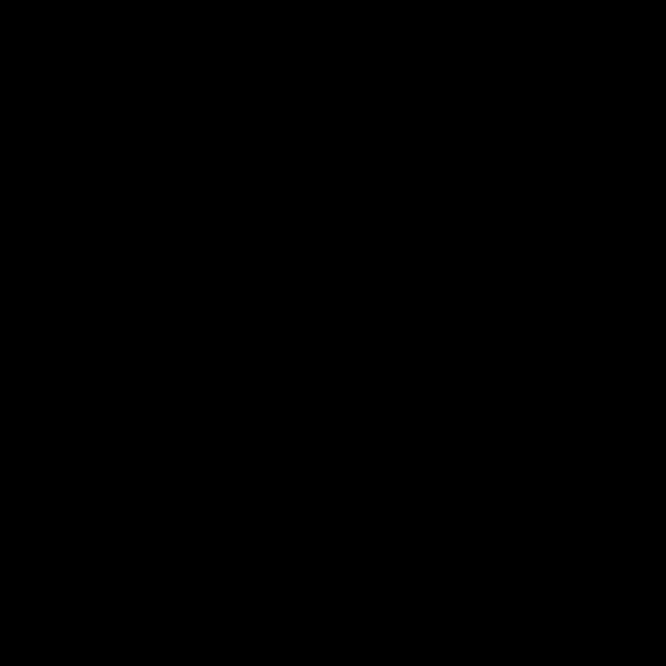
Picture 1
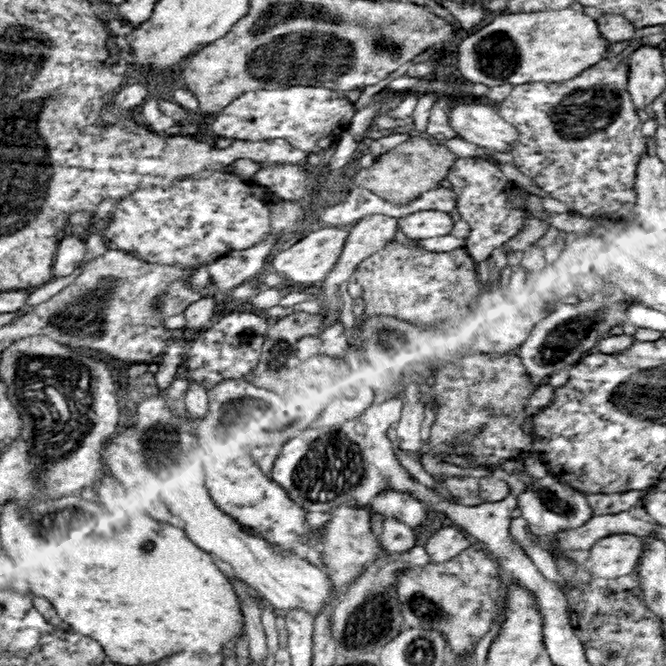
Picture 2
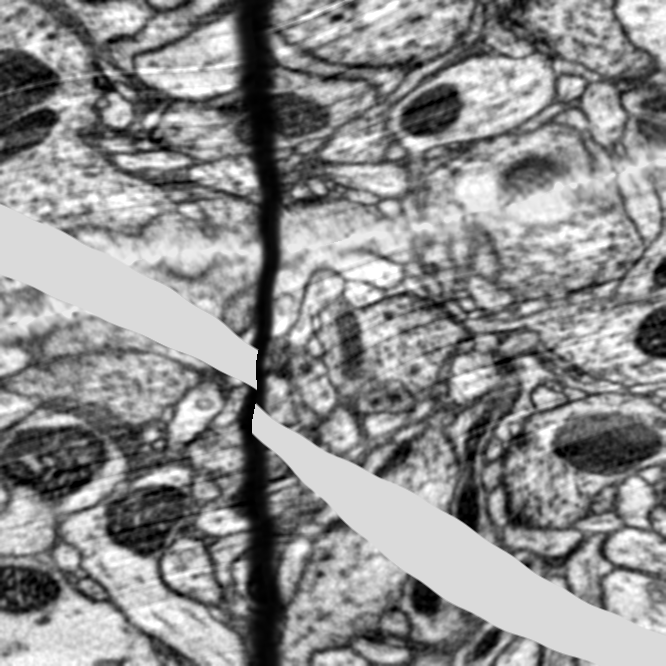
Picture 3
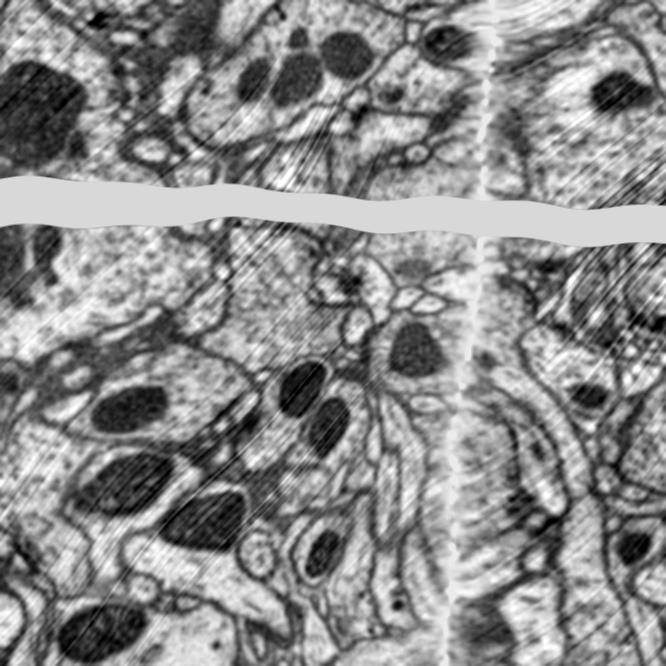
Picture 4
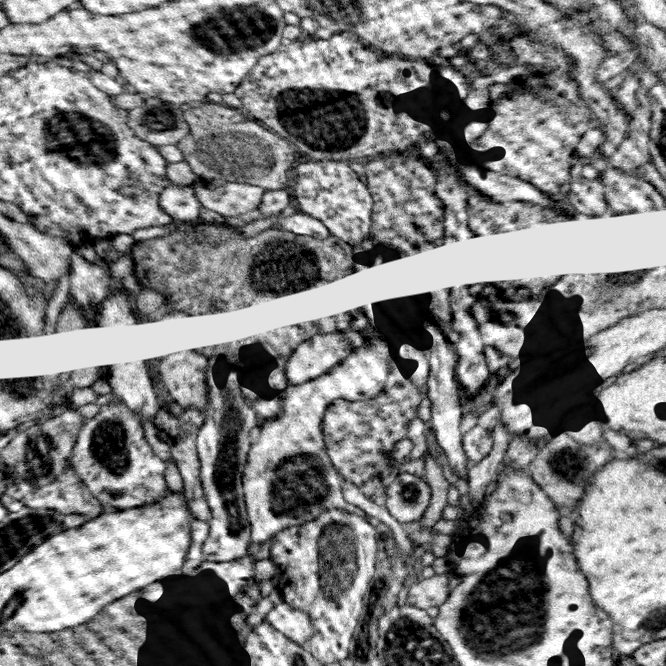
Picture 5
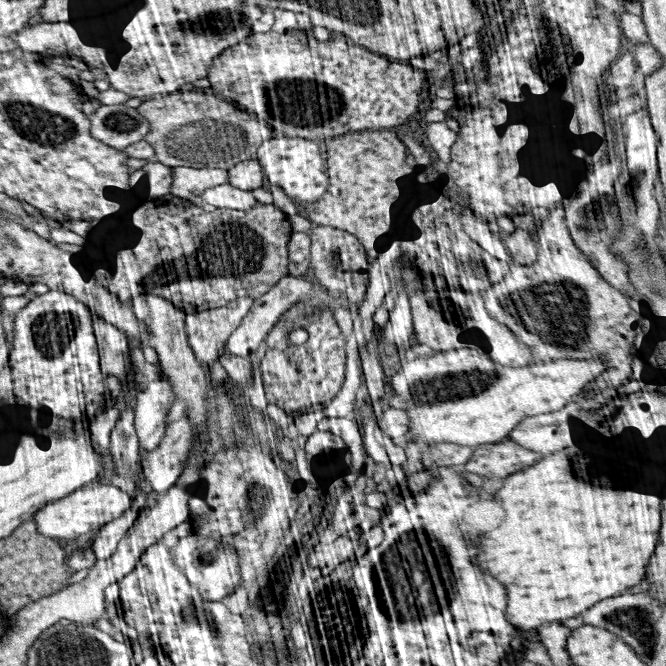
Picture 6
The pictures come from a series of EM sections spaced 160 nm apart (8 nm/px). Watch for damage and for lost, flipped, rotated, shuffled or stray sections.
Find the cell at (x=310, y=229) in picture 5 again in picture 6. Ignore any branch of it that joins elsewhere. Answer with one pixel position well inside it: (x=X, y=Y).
(x=226, y=197)

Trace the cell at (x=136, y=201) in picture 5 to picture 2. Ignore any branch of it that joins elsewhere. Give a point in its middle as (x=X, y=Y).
(x=580, y=140)

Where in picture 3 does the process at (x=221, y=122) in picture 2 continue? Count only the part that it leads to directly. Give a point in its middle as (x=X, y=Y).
(x=239, y=176)

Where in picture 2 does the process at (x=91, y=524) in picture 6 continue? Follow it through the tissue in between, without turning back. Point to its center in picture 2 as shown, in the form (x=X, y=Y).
(x=614, y=556)

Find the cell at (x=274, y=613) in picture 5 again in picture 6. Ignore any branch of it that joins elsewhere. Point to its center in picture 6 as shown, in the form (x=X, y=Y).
(x=211, y=566)

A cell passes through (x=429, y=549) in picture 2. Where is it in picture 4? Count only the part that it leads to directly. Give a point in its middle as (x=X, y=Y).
(x=490, y=570)

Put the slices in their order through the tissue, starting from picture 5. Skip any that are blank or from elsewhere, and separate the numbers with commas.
5, 6, 4, 3, 2

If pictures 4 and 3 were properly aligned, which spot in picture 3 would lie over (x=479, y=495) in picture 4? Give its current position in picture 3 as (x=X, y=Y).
(x=356, y=600)

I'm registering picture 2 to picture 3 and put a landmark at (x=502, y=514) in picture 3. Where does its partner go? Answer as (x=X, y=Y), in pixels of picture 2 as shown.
(x=557, y=463)

